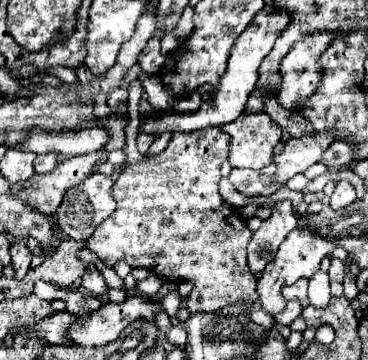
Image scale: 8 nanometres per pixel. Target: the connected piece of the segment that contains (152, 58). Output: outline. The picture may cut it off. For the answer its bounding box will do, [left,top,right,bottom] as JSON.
[139,36,165,74]

